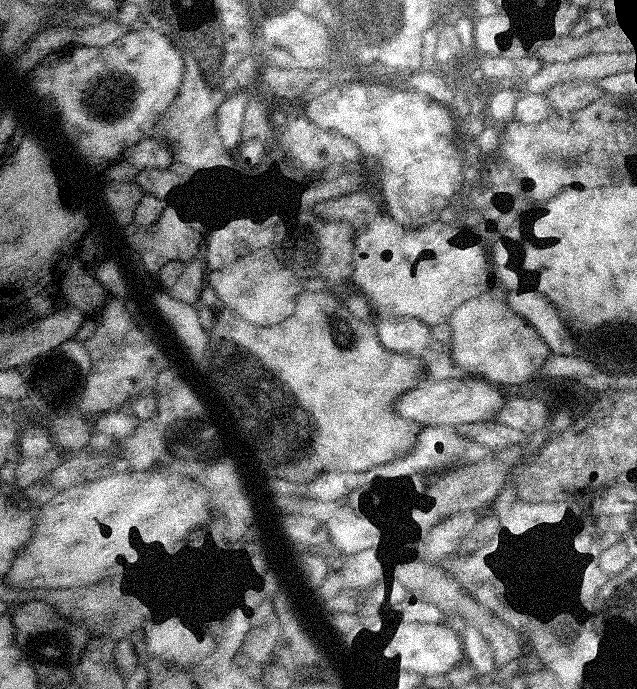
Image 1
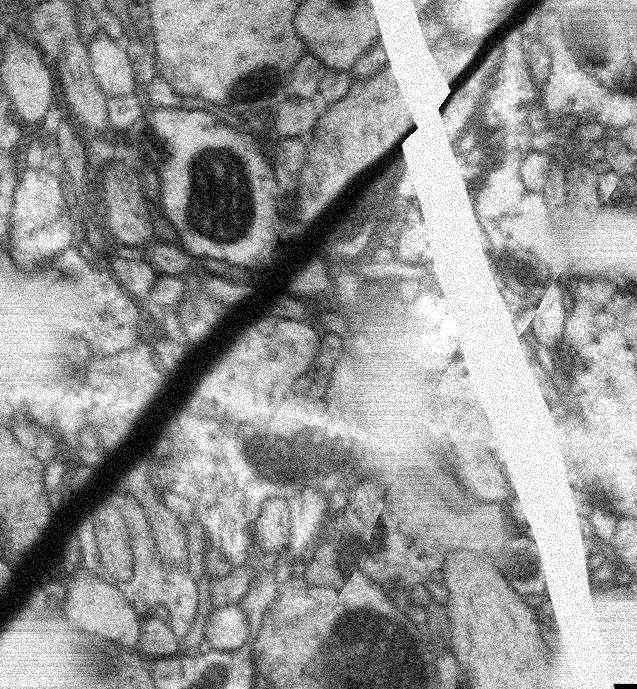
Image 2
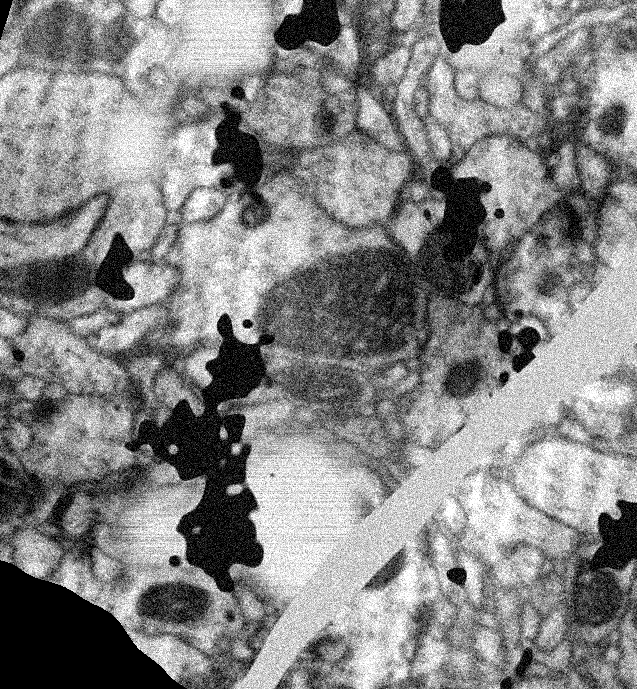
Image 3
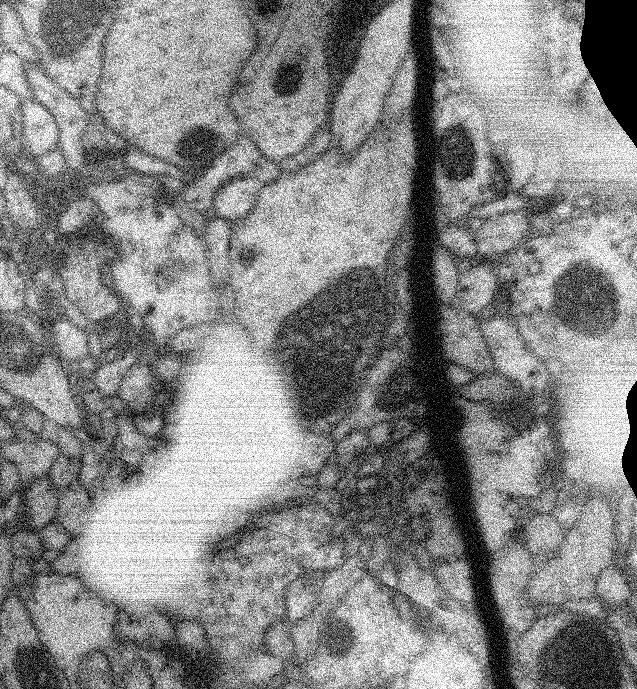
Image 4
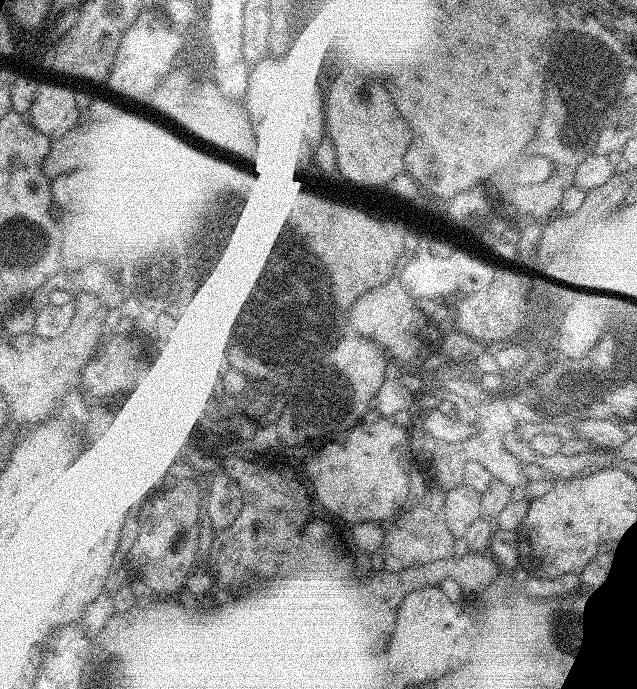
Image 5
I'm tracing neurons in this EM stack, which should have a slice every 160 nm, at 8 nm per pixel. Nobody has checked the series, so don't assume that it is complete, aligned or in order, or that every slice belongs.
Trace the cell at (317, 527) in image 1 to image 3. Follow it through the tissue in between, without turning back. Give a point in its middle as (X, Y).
(250, 423)

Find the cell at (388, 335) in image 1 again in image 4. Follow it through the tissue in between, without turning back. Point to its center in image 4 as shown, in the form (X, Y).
(234, 202)

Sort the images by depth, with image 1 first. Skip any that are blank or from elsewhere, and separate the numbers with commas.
1, 3, 5, 4, 2

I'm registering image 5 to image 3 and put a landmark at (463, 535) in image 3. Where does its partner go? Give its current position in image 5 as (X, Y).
(16, 334)

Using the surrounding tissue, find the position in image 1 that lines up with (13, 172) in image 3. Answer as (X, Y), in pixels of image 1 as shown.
(636, 286)

